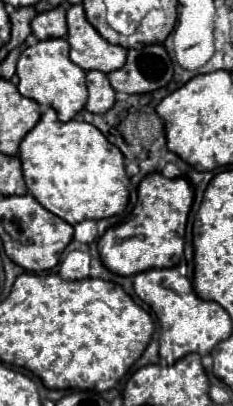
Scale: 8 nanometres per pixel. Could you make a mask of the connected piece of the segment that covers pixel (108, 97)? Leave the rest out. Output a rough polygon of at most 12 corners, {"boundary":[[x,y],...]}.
{"boundary":[[87,72],[87,112],[103,114],[115,104],[107,74]]}

